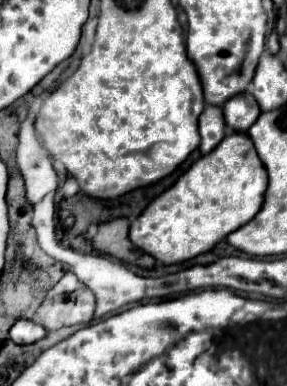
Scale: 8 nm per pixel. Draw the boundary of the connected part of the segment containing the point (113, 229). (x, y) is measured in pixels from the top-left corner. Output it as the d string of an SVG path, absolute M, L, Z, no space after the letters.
M115 218L99 224L99 230L93 238L93 246L105 254L111 254L123 262L153 268L155 258L143 250L137 250L129 240L129 218Z

